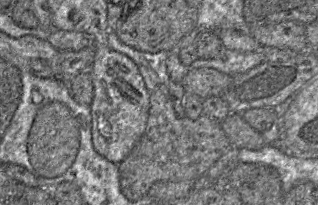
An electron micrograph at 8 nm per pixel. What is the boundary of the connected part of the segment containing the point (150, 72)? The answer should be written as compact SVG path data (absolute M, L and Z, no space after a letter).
M109 31L108 44L112 50L127 56L136 64L149 92L159 85L168 85L169 74L166 59L169 52L147 53L138 51L122 43L114 31Z

